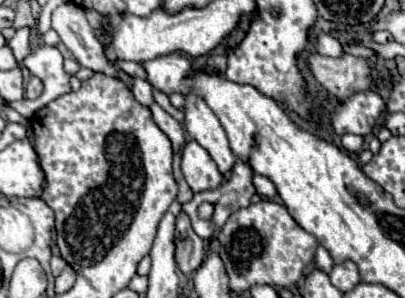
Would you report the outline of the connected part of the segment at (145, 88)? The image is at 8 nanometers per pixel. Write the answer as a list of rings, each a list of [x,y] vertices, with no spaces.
[[[134,77],[134,89],[132,89],[132,93],[134,93],[136,101],[138,101],[140,105],[144,105],[144,107],[150,107],[150,105],[154,103],[152,87],[150,87],[150,83],[148,83],[148,81],[144,81],[144,79]]]

